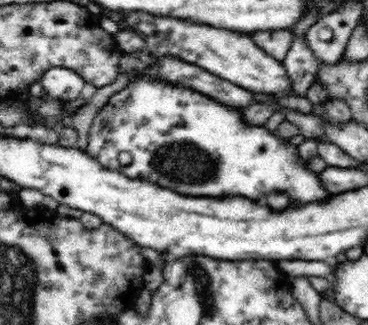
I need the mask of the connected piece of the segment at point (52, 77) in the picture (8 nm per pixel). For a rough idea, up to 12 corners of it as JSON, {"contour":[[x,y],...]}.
{"contour":[[52,66],[41,78],[52,98],[78,98],[85,80],[69,68]]}

